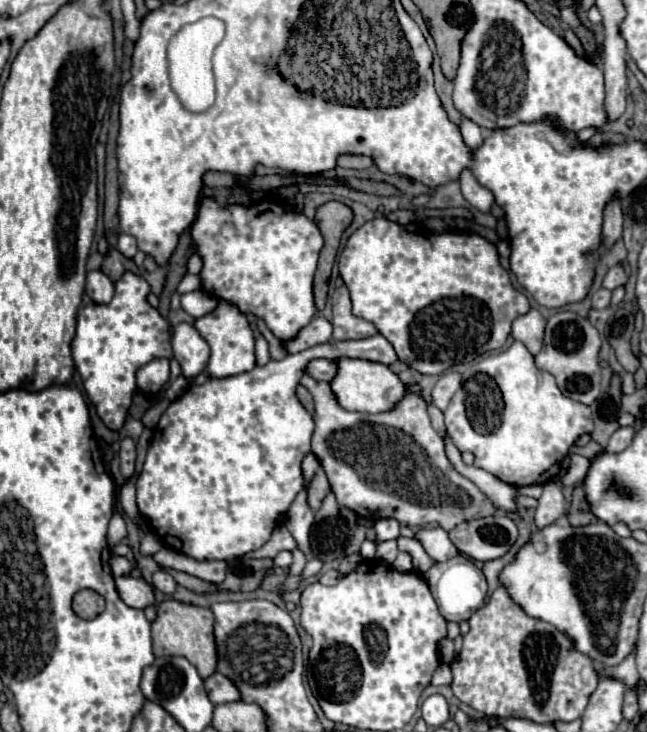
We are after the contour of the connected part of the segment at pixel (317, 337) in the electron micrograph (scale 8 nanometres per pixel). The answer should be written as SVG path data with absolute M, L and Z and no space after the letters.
M316 316L306 328L300 330L300 334L298 334L294 340L284 342L284 348L286 348L288 352L292 352L292 354L294 354L294 352L302 352L302 350L306 350L306 348L310 348L310 346L328 342L330 336L332 336L332 324L330 324L326 318Z

